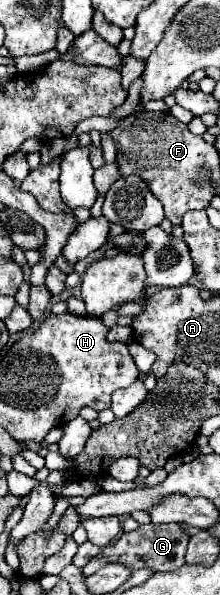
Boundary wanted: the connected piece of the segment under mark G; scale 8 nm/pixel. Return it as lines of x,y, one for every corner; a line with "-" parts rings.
151,522
147,526
139,526
137,530
133,530
129,534
123,534
121,538
117,538
117,542
101,548
99,556
89,560
89,564
83,568
83,576
91,576
101,566
111,564
111,562
129,564
131,570
151,568
153,572
169,572
169,570
181,568
185,564
187,542
189,542
189,534
181,528
181,524
153,524

